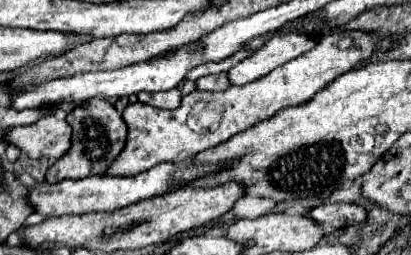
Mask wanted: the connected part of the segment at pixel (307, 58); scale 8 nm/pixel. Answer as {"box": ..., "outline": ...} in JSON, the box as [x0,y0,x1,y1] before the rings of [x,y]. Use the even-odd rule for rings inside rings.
{"box":[107,32,393,176],"outline":[[[333,32],[329,36],[323,36],[313,50],[285,62],[283,66],[271,70],[247,86],[229,86],[229,90],[223,92],[195,90],[183,96],[181,108],[177,110],[159,110],[143,102],[129,104],[123,110],[123,120],[129,128],[127,144],[107,174],[129,176],[141,174],[161,162],[189,162],[199,152],[213,148],[231,136],[255,126],[257,122],[271,118],[279,110],[305,104],[337,76],[365,62],[373,50],[387,50],[389,46],[393,46],[391,40],[379,40],[379,36],[373,32]]]}

